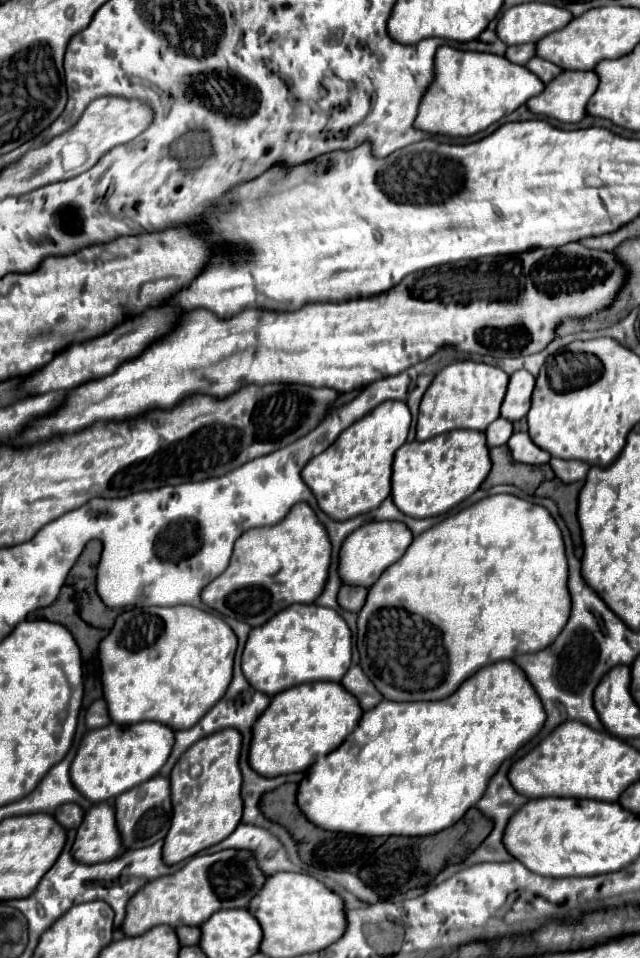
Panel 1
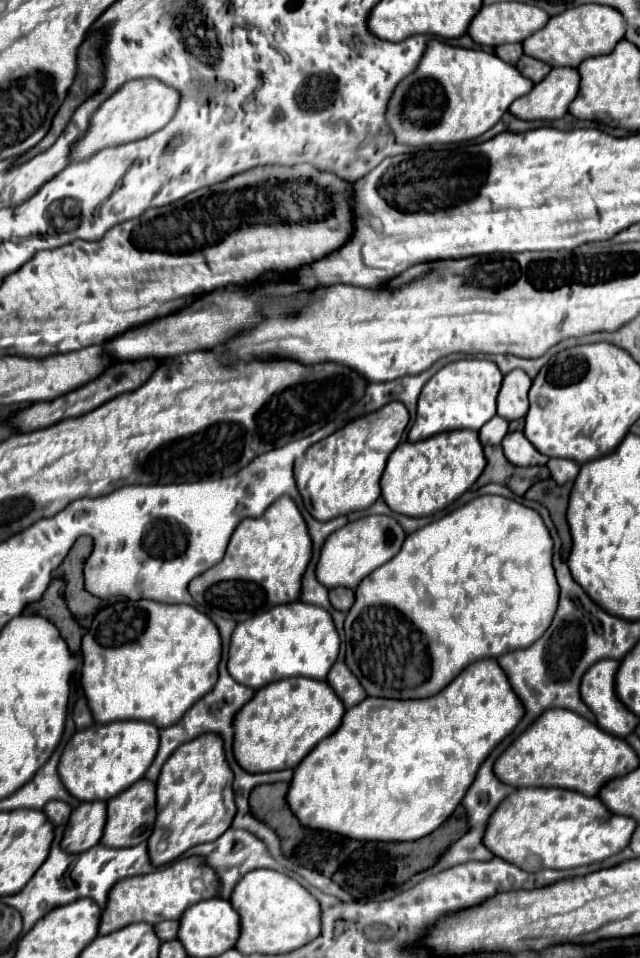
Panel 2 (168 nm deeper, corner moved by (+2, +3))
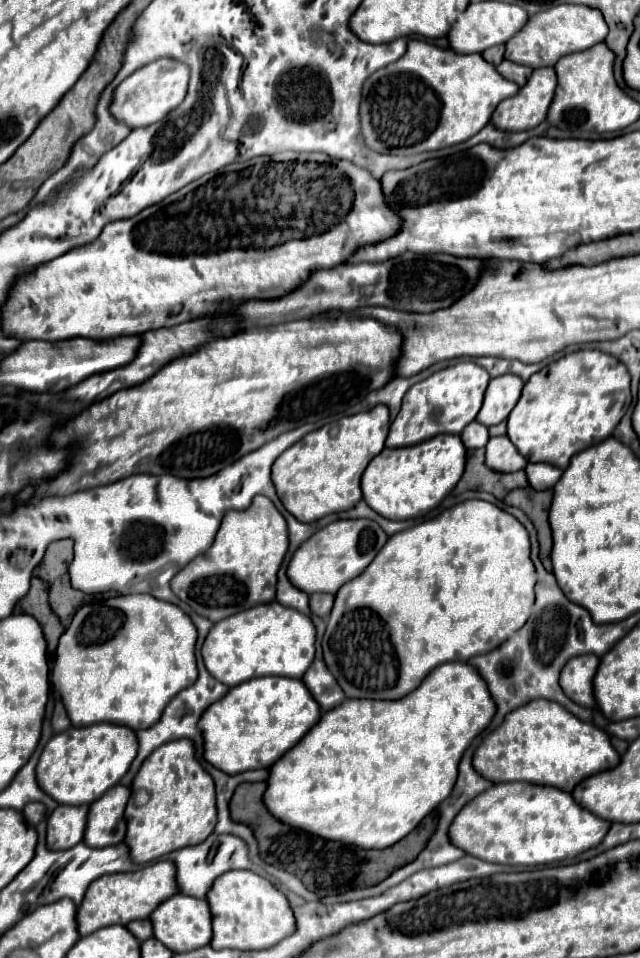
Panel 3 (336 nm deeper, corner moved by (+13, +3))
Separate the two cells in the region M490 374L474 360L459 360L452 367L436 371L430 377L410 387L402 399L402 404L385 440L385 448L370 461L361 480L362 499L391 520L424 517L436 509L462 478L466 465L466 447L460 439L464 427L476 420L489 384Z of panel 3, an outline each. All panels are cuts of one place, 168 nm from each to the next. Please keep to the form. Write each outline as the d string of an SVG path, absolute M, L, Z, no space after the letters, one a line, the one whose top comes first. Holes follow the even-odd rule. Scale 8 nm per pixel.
M459 360L452 367L436 371L430 377L410 387L402 399L402 404L385 440L385 448L409 447L441 434L460 435L464 427L476 420L484 400L484 393L489 384L490 374L476 364L474 360Z
M441 434L409 447L383 448L365 468L361 480L362 499L391 520L424 517L436 509L462 478L466 447L460 435Z

